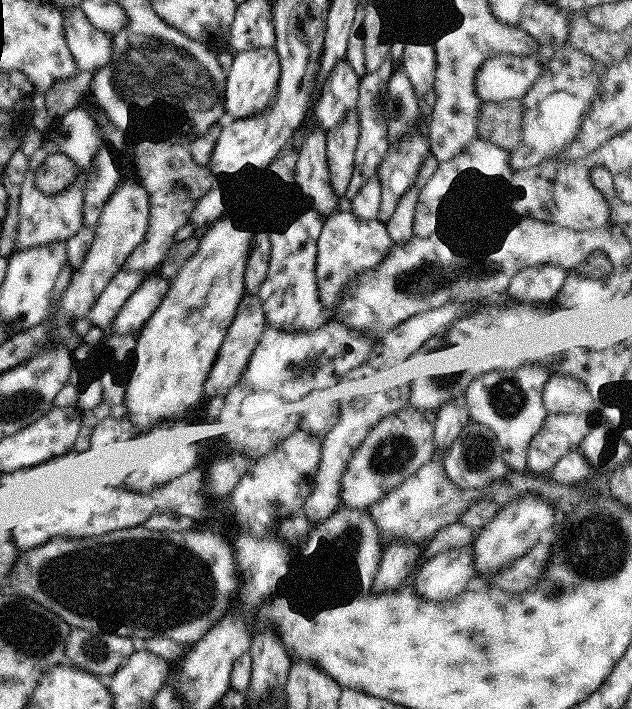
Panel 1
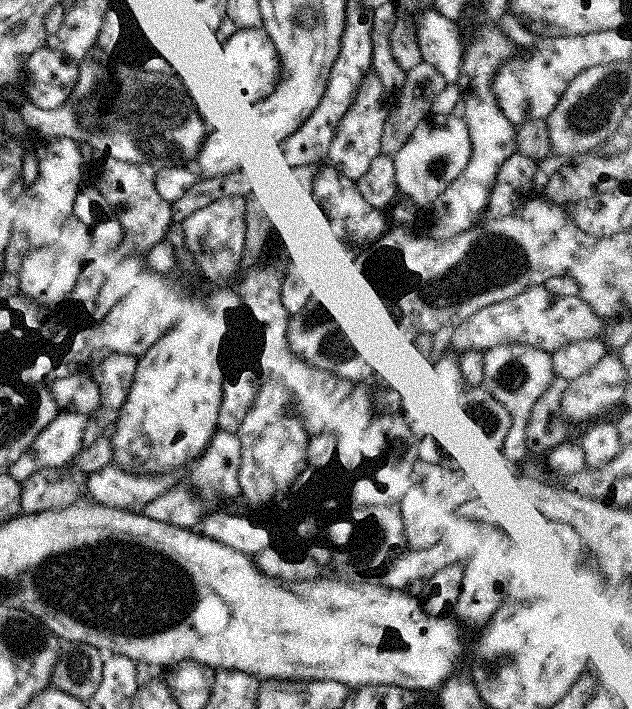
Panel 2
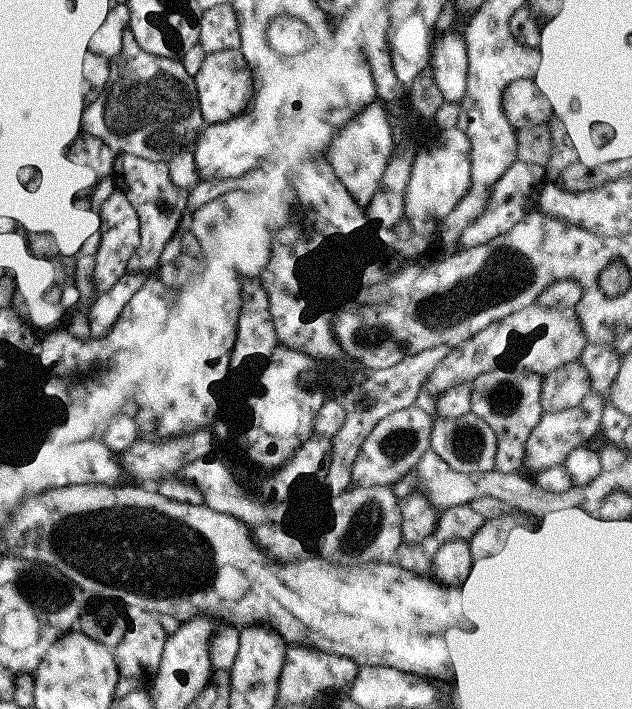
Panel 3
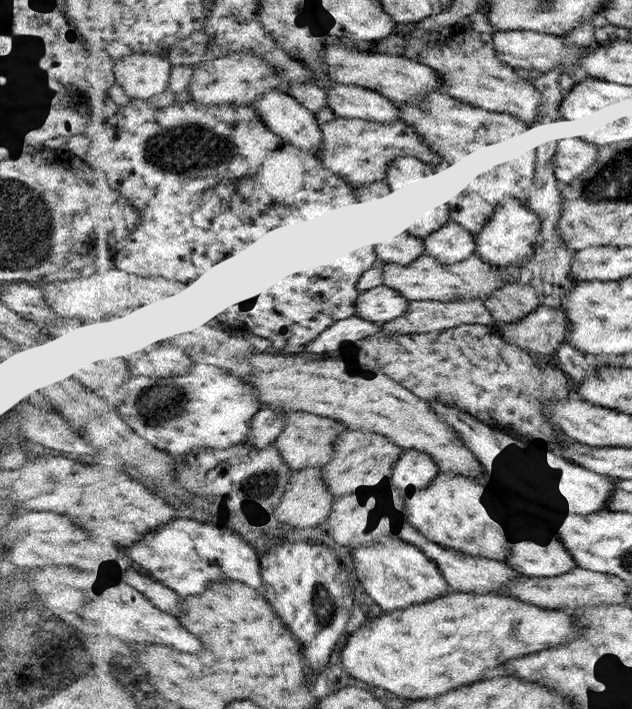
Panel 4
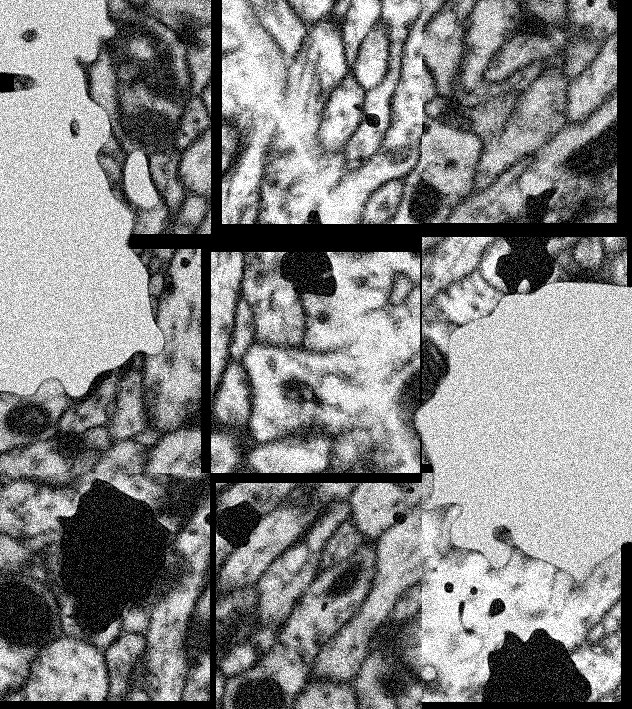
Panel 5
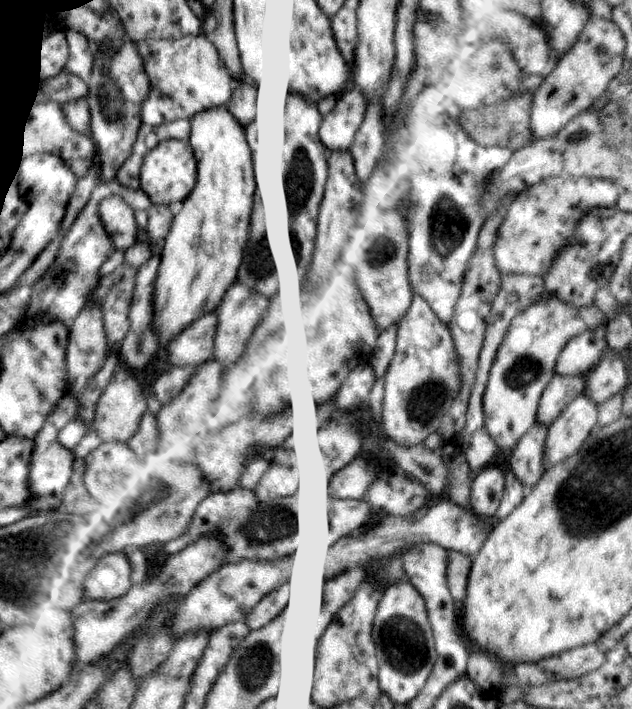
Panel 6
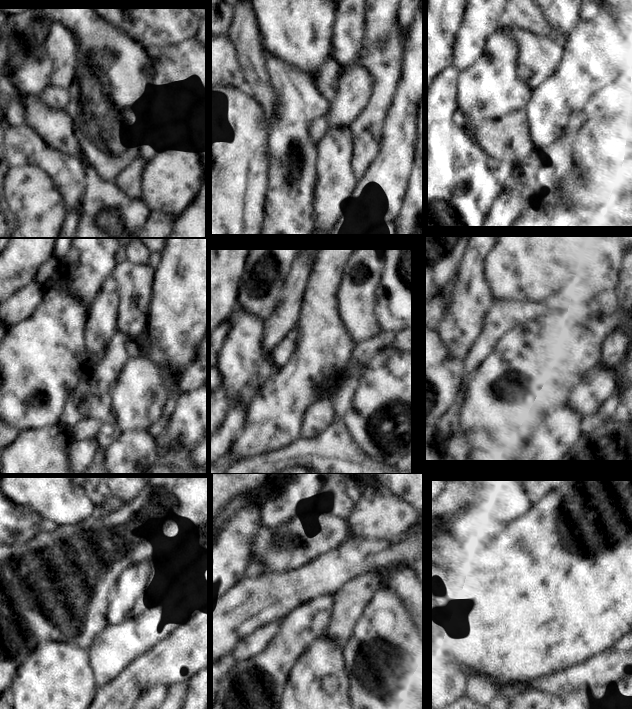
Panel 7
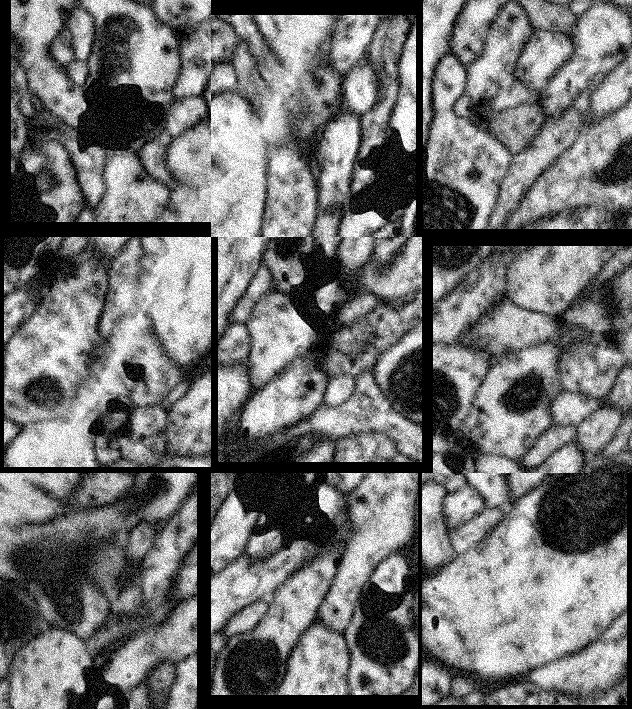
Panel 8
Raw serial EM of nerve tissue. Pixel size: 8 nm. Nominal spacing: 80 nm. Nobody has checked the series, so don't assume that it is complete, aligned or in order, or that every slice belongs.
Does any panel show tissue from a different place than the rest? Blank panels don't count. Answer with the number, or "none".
4

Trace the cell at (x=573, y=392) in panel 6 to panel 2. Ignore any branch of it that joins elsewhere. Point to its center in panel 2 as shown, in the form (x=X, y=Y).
(x=575, y=361)

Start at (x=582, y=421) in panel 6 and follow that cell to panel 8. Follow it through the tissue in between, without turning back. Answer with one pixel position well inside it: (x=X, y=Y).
(x=525, y=473)

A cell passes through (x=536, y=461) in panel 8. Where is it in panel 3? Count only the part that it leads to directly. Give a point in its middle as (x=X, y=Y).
(x=557, y=435)

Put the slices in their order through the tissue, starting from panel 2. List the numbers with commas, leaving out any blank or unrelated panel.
2, 3, 1, 5, 8, 7, 6

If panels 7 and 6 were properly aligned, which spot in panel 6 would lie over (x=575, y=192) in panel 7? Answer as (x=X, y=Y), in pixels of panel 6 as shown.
(x=586, y=174)

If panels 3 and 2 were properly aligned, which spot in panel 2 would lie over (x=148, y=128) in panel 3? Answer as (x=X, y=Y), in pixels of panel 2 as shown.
(x=125, y=133)

